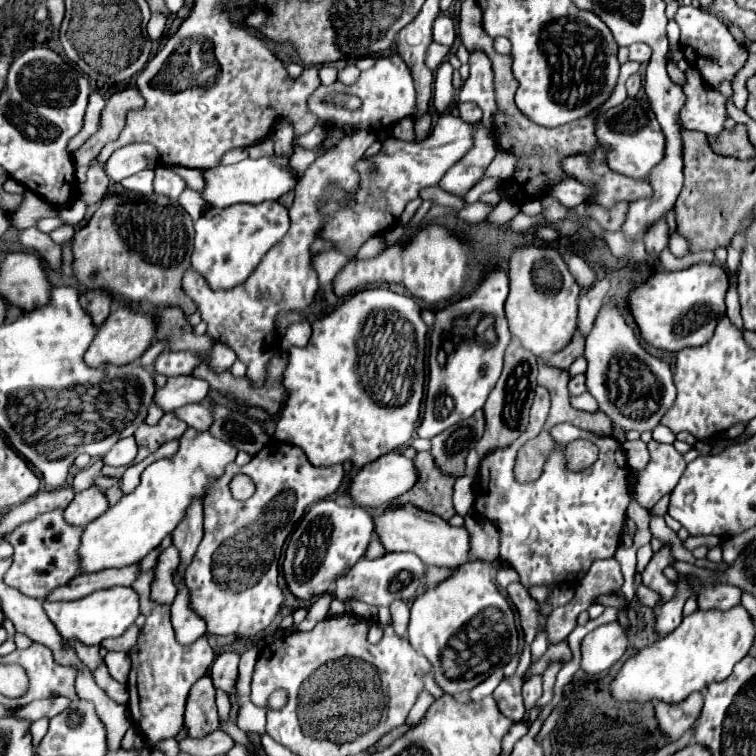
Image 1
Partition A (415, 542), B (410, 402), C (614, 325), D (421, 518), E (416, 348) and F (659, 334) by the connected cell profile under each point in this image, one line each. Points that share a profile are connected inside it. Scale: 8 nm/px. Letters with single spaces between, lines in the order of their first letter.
A D
B E
C
F

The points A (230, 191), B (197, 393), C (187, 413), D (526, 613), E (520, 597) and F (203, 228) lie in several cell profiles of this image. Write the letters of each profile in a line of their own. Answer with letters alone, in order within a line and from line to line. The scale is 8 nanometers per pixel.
A
B
C
D E
F

